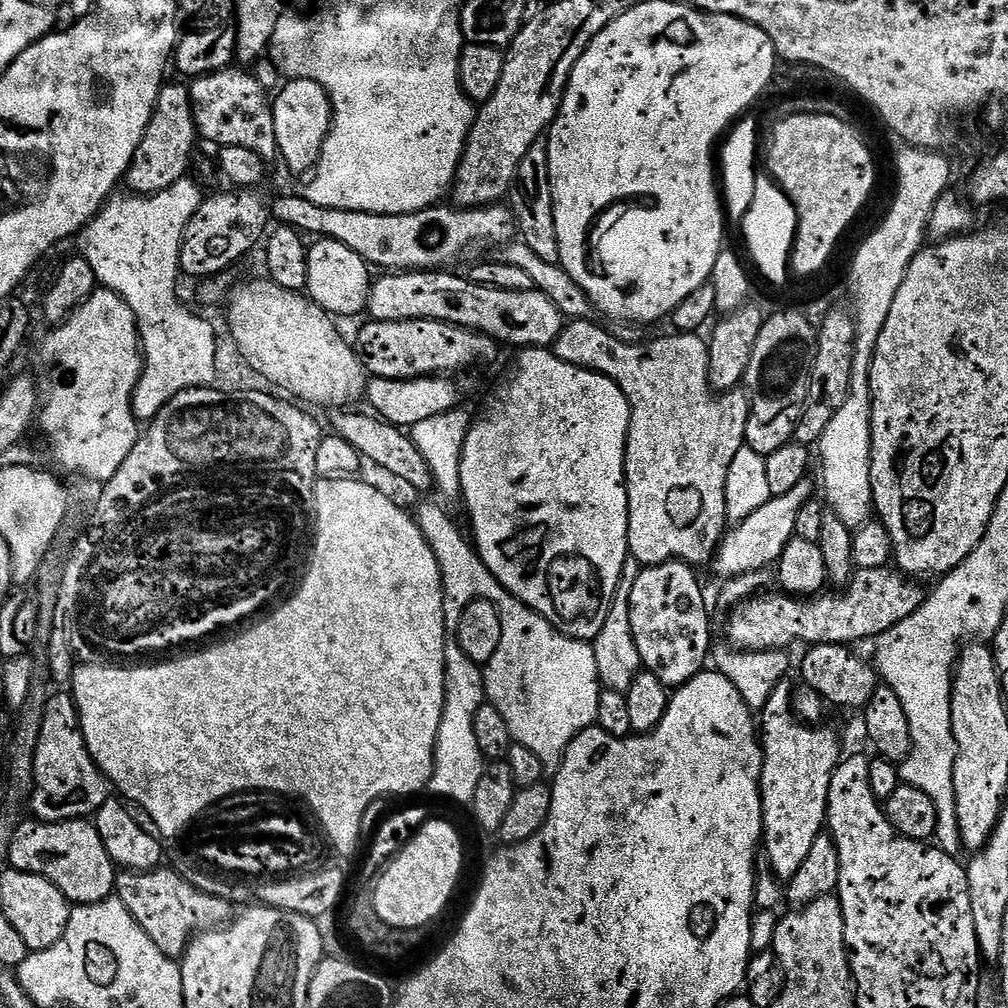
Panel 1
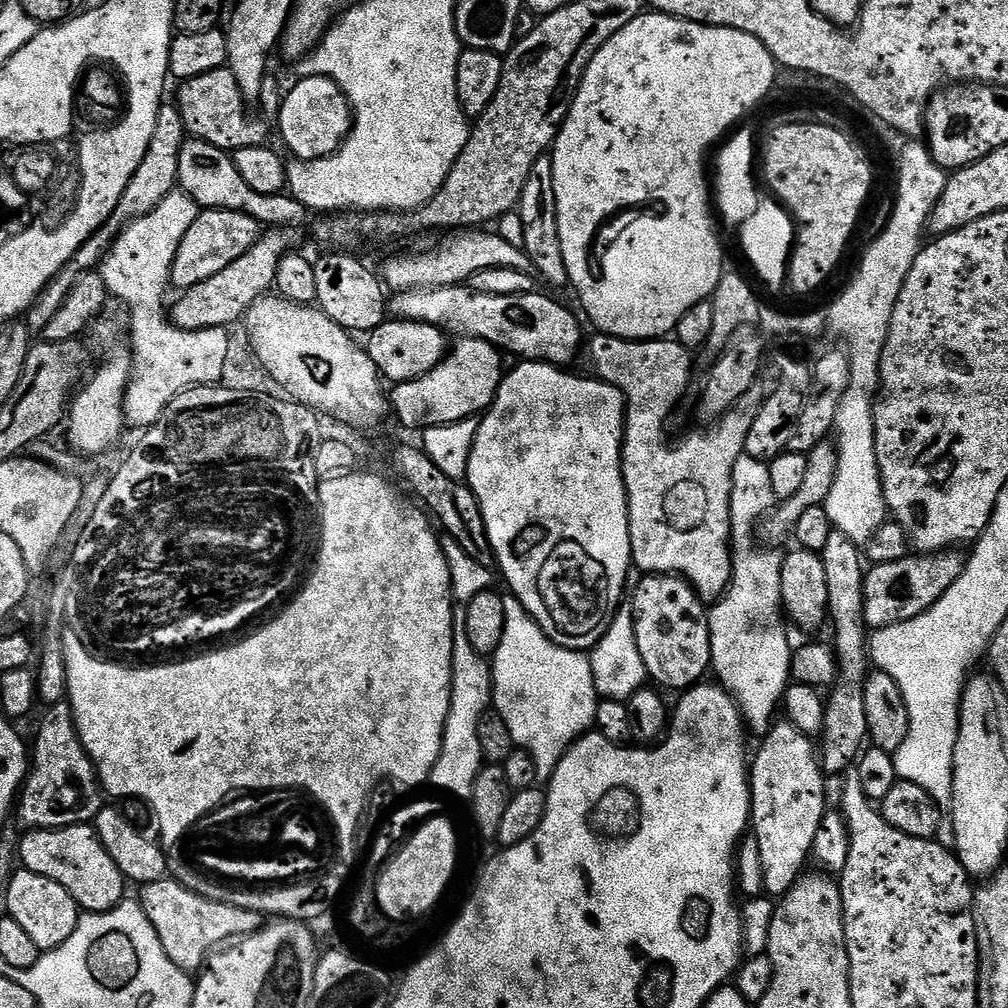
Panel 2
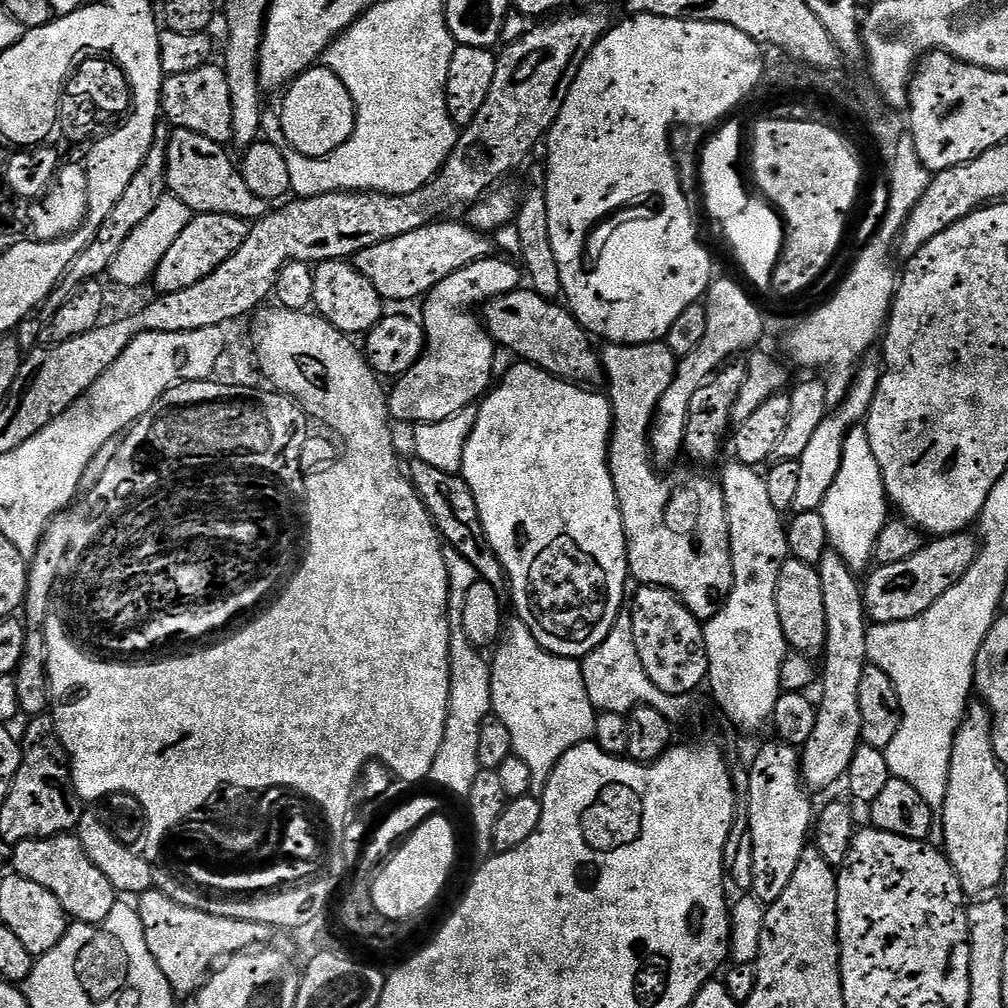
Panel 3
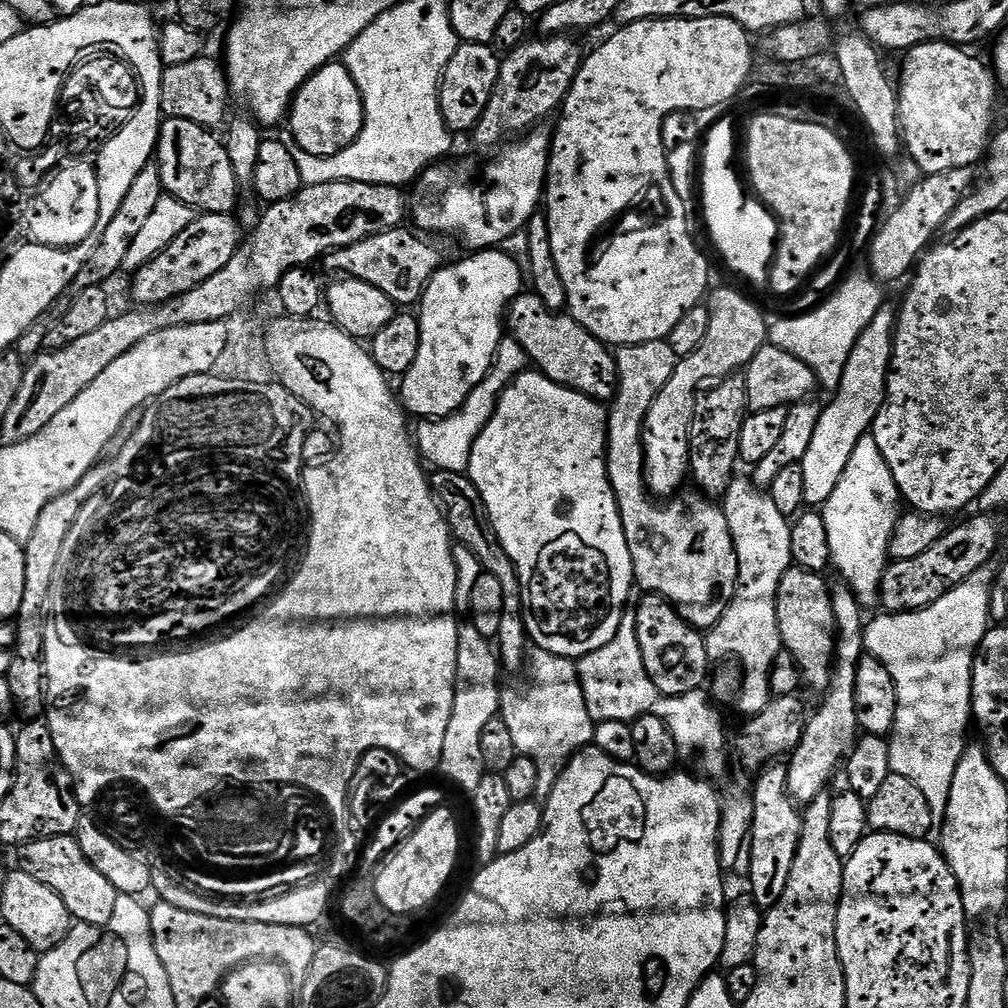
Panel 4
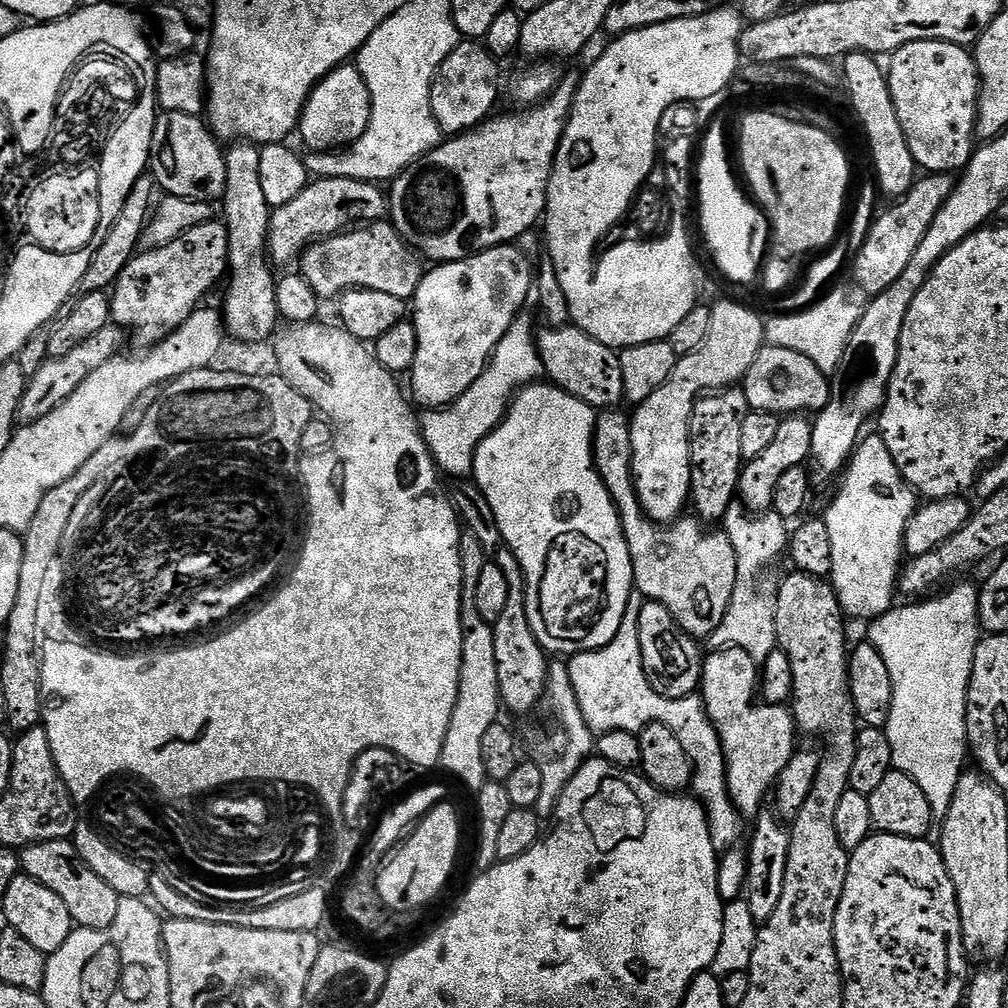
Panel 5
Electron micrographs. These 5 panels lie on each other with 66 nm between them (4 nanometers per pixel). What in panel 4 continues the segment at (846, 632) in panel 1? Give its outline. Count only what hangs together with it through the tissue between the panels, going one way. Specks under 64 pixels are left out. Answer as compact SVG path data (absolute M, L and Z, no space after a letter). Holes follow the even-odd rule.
M992 514L972 516L957 528L949 527L930 550L918 554L918 558L892 560L884 572L879 591L879 607L885 613L917 612L942 598L954 586L958 586L974 570L987 568L993 562L992 555L1000 542L1000 524Z

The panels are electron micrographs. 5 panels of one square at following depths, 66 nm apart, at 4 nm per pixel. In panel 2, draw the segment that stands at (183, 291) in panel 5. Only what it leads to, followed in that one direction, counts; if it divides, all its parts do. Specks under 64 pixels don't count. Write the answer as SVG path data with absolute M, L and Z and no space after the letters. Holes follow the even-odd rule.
M209 208L201 211L198 218L194 218L194 226L182 234L182 242L178 246L178 254L172 263L171 287L183 290L190 286L198 286L198 282L206 282L206 278L214 278L218 270L226 270L234 258L242 258L246 250L256 245L262 235L262 226L254 218L241 212Z

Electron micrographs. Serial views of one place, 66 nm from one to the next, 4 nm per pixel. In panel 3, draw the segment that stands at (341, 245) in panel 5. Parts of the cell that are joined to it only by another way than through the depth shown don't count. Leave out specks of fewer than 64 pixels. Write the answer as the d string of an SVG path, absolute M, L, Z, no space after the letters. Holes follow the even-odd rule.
M445 218L418 230L410 230L410 234L378 242L378 246L370 246L370 250L362 250L354 257L356 269L366 278L370 278L370 282L385 301L419 301L427 297L428 293L434 290L434 286L442 282L442 278L450 278L454 270L462 270L493 255L493 237L489 233L478 232L471 224L459 224L456 220L459 219Z

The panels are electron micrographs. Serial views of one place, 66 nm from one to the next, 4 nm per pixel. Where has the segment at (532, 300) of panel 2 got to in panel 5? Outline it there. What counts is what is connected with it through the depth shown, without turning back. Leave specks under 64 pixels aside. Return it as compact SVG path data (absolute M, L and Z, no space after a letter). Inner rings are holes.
M575 326L545 327L543 331L536 337L536 349L544 363L544 376L551 383L597 410L616 410L625 403L624 367L613 349Z

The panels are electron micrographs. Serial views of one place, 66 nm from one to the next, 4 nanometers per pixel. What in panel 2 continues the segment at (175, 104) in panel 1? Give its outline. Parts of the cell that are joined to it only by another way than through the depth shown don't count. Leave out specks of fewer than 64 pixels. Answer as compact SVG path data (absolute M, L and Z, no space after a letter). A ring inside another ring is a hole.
M161 103L158 110L158 122L154 122L154 134L150 138L150 146L146 150L146 158L142 158L138 170L134 170L134 174L128 179L128 185L118 202L118 206L114 210L114 214L102 227L96 230L92 237L83 241L75 249L72 261L62 268L56 277L48 283L39 298L25 313L24 323L31 333L43 333L46 324L50 322L50 319L54 318L54 310L58 310L62 298L68 293L72 283L83 272L91 272L99 265L108 249L111 248L113 240L120 235L120 229L125 224L131 224L133 220L145 216L150 210L157 208L170 193L177 191L178 154L185 139L184 123L182 122L180 111L176 109L175 103Z

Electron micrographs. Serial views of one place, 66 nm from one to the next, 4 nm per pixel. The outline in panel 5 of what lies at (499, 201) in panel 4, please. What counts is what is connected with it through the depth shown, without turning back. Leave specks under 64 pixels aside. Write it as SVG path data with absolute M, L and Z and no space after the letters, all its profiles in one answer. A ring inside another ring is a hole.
M565 75L555 90L539 104L512 110L516 112L509 116L493 115L479 128L445 139L437 148L414 161L391 181L387 193L388 216L397 234L425 261L447 262L467 260L477 252L511 245L535 224L539 225L548 204L548 183L552 177L554 158L564 128L568 125L568 112L572 109L579 84L579 75Z

